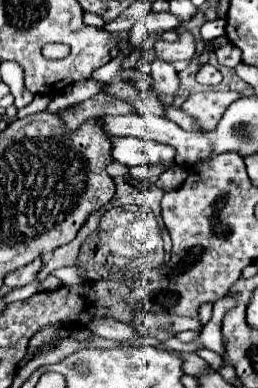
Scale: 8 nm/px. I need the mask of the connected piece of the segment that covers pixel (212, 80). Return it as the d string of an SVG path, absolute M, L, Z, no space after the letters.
M204 64L204 66L198 70L196 80L198 80L200 84L204 84L204 86L216 86L216 84L222 82L222 74L220 74L214 66Z

